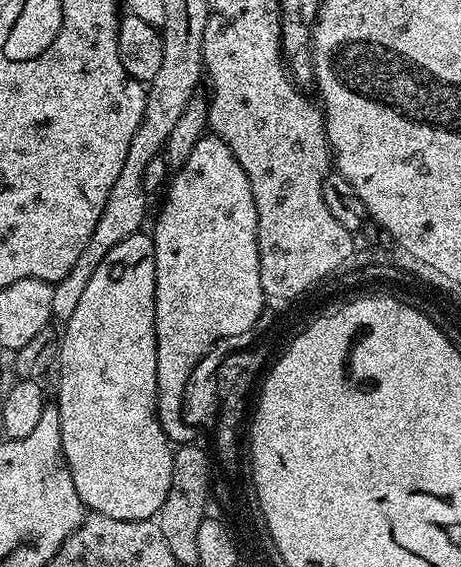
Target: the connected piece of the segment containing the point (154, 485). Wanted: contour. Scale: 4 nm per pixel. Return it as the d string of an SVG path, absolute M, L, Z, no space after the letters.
M140 233L133 237L125 237L118 245L113 245L109 253L97 265L89 286L81 296L77 309L73 309L73 317L61 331L61 346L57 360L59 371L59 416L61 417L61 445L67 458L67 468L73 477L73 485L81 497L84 508L88 512L117 517L121 521L137 521L138 519L155 519L161 505L165 505L165 497L169 493L169 485L173 481L173 461L175 453L173 444L168 439L165 429L161 429L159 412L155 410L157 401L157 337L155 336L155 278L157 277L157 261L155 260L155 241L150 234Z

